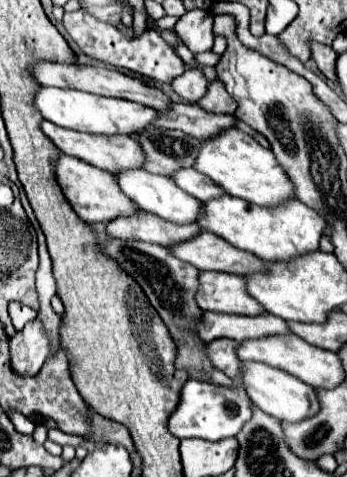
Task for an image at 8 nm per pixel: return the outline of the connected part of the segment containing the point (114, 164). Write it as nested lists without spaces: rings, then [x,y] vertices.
[[[43,121],[41,129],[61,149],[61,153],[83,159],[89,165],[105,169],[109,173],[119,173],[119,171],[125,171],[125,169],[141,169],[143,163],[145,163],[145,151],[131,137],[105,137],[105,135],[77,133],[77,131],[71,131],[71,129],[61,129],[59,125],[53,125],[51,121]]]

